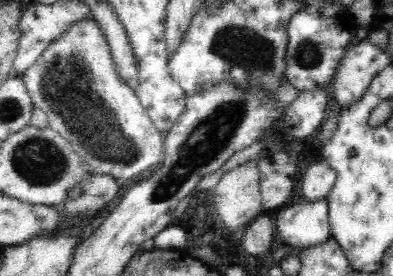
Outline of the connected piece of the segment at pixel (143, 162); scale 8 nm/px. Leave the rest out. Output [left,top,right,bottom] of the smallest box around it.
[21,19,164,181]

